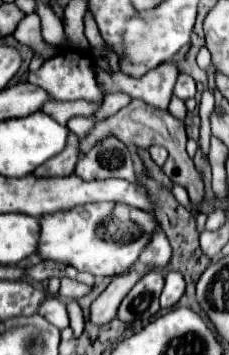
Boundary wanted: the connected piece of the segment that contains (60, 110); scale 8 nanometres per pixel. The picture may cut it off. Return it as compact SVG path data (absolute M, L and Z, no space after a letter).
M49 100L49 104L45 104L45 108L41 108L41 112L49 114L59 124L67 124L67 120L73 118L73 116L89 116L95 110L99 110L97 104L83 102L83 100L81 102L57 102L57 100Z

